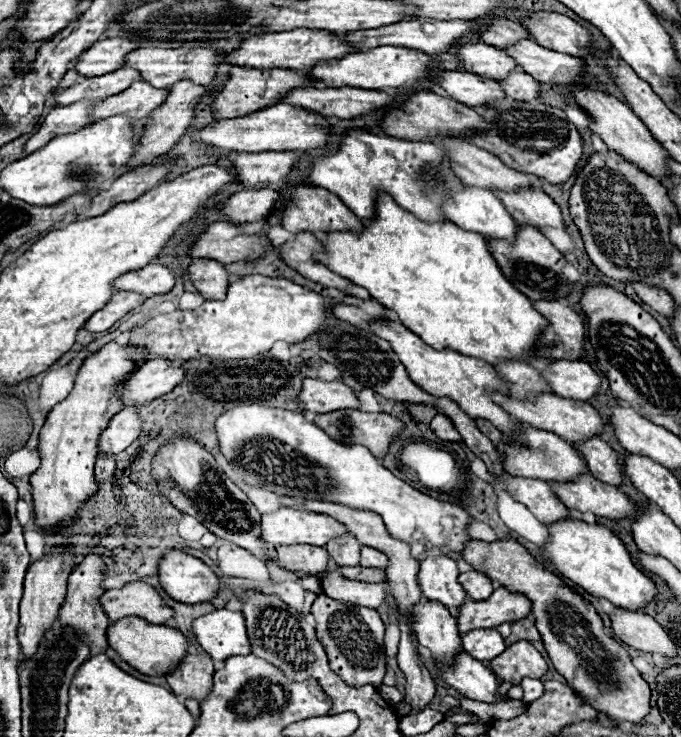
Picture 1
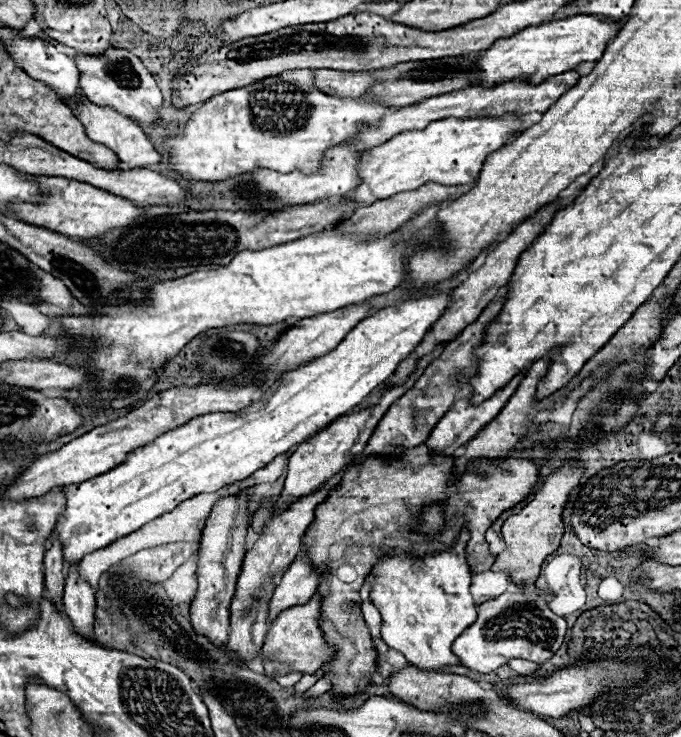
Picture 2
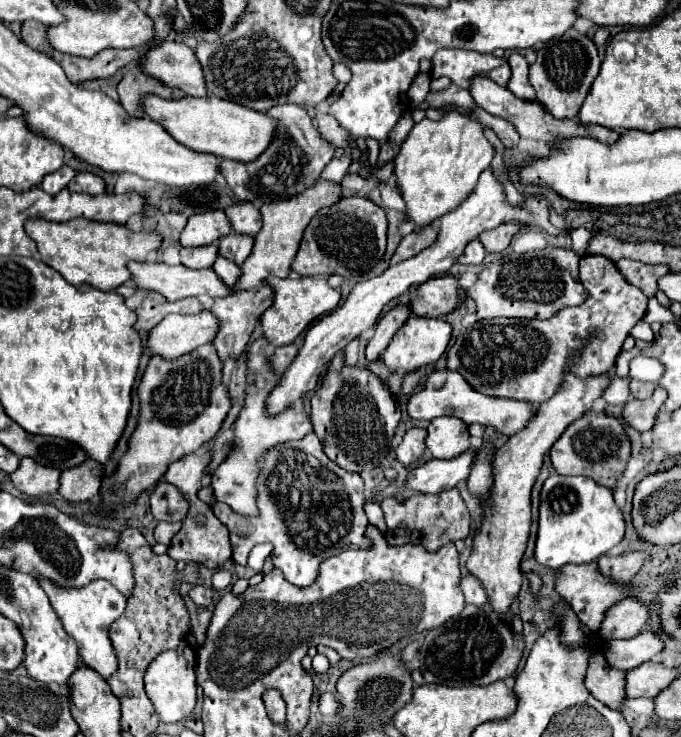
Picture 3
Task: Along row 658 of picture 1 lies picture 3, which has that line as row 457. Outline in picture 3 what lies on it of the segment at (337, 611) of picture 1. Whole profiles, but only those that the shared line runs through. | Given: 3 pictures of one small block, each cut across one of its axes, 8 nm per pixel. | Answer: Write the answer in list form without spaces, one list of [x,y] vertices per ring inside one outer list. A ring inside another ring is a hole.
[[[344,366],[340,370],[328,370],[322,384],[312,394],[310,420],[312,420],[314,432],[318,434],[318,438],[324,444],[324,452],[328,458],[332,458],[340,468],[344,468],[348,472],[364,472],[364,470],[378,468],[382,458],[386,458],[388,444],[394,438],[394,428],[400,422],[400,408],[398,408],[392,392],[368,368]]]

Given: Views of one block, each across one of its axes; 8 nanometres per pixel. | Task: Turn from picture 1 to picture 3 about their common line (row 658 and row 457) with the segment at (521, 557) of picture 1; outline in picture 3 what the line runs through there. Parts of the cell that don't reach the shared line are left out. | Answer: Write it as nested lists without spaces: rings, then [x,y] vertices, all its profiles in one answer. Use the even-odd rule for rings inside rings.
[[[590,410],[564,430],[564,436],[560,436],[556,446],[552,446],[550,458],[558,474],[588,476],[606,488],[614,488],[624,474],[624,468],[630,460],[630,452],[632,444],[626,434],[626,424],[606,412]]]

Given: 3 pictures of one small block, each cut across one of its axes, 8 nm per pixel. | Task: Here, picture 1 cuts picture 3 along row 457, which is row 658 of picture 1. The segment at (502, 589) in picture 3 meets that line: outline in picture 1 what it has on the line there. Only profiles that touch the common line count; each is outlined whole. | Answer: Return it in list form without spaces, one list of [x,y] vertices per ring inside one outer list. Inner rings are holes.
[[[520,640],[506,648],[500,656],[492,660],[492,672],[498,676],[500,682],[514,682],[518,684],[524,676],[542,678],[548,670],[546,660],[542,654],[526,640]]]

